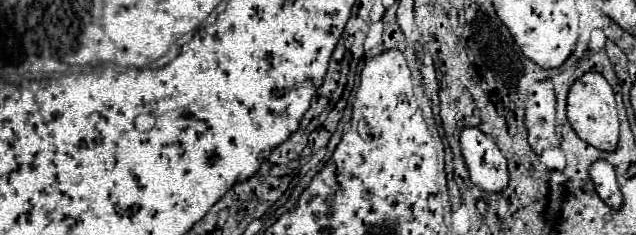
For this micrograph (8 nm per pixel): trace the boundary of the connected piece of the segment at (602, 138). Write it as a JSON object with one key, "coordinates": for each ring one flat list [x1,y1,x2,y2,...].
{"coordinates":[[584,73,574,81,574,85,568,91,568,105,566,105,566,117,576,131,580,139,586,143,604,149,614,151,618,145,618,111,614,103,614,91,608,85,608,81,600,73]]}

